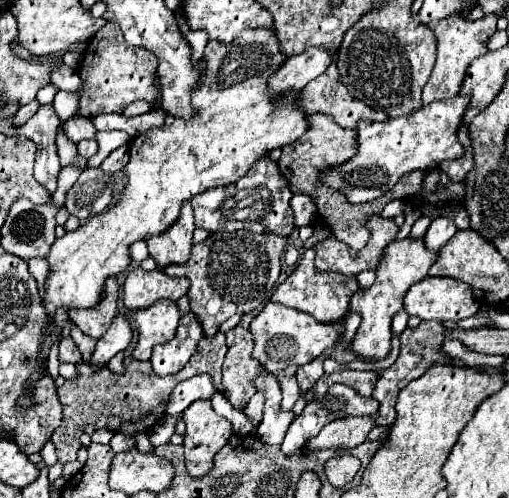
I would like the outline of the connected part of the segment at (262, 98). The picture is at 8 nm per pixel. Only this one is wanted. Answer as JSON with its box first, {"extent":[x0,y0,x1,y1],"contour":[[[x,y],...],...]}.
{"extent":[27,29,309,387],"contour":[[[247,29],[229,45],[209,39],[203,59],[207,63],[207,71],[201,77],[199,89],[193,93],[193,107],[197,109],[197,115],[187,121],[167,115],[163,129],[153,129],[131,139],[131,159],[125,167],[129,183],[119,203],[91,217],[85,225],[79,225],[77,231],[67,231],[51,245],[47,257],[49,275],[43,295],[49,325],[43,329],[41,357],[37,359],[39,371],[29,377],[27,387],[33,387],[33,381],[37,381],[41,371],[47,367],[49,349],[55,343],[55,311],[59,307],[69,311],[91,309],[97,305],[103,299],[107,277],[115,277],[129,267],[129,247],[135,241],[149,239],[169,229],[177,221],[183,201],[193,199],[209,187],[239,181],[263,155],[297,141],[309,129],[307,113],[297,105],[297,93],[273,95],[269,91],[269,77],[287,59],[279,49],[279,41],[273,31]]]}

